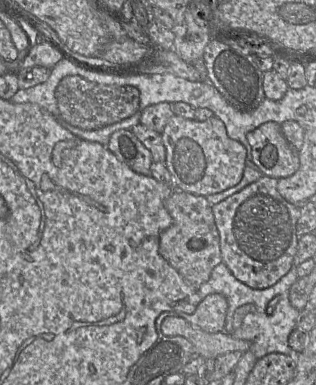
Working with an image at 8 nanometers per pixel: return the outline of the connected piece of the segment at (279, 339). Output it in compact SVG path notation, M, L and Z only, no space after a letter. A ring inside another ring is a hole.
M222 261L212 271L207 282L198 289L201 298L209 294L219 293L228 301L224 332L234 338L249 341L251 351L257 359L273 352L295 355L289 346L290 333L296 328L296 319L300 311L294 308L289 300L290 287L298 280L297 266L292 266L289 272L276 284L265 289L253 289L234 277L227 265ZM272 299L278 299L272 314L267 313L267 306Z

